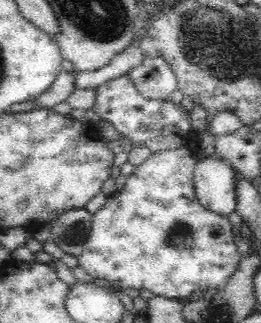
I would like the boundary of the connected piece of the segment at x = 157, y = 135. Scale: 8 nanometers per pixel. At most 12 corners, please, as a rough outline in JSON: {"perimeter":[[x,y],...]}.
{"perimeter":[[128,75],[97,87],[92,110],[151,153],[199,144],[189,113],[149,100]]}

